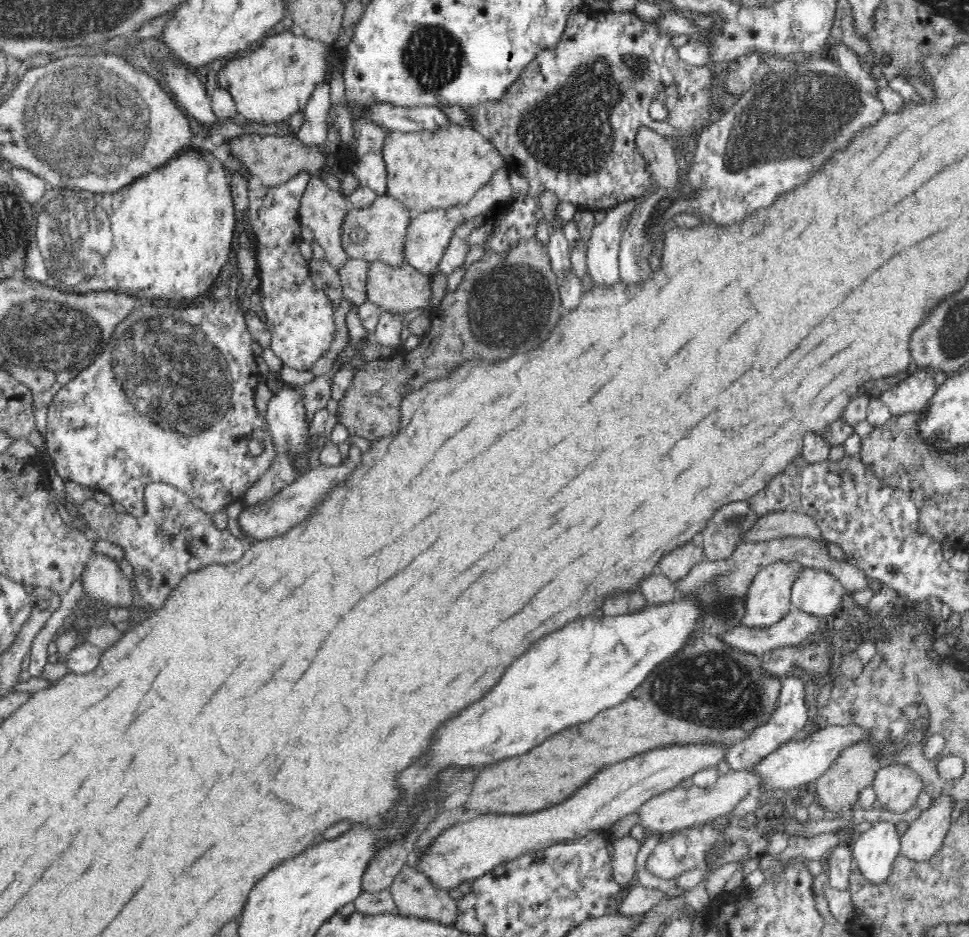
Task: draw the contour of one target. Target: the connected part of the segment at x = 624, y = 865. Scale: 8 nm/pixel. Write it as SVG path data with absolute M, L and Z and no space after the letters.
M632 835L616 837L612 842L611 869L616 882L628 885L636 874L636 860L640 852L641 841Z

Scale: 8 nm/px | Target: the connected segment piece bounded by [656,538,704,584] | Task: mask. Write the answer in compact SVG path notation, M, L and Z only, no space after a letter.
M700 539L676 545L664 553L656 564L660 572L679 584L690 574L693 566L703 559L703 545Z

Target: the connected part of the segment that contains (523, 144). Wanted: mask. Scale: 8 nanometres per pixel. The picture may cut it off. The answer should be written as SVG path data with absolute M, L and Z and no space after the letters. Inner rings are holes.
M570 12L567 16L563 31L560 36L549 47L544 47L533 54L533 57L522 67L518 76L502 91L496 98L486 99L477 103L466 105L461 104L461 111L470 124L477 132L484 134L503 154L506 163L511 171L521 174L529 182L529 188L534 192L542 190L556 190L562 202L568 202L577 207L584 206L591 211L597 209L610 209L628 200L638 200L646 195L650 187L650 174L646 170L646 163L638 155L634 147L634 132L640 123L646 123L654 127L661 134L666 136L689 134L691 128L706 126L706 120L710 115L708 106L708 96L711 90L711 73L708 67L690 66L684 61L679 60L675 53L675 47L670 43L670 36L664 36L657 31L656 22L648 23L640 20L633 12L602 12L590 13ZM654 102L662 102L668 110L664 120L655 120L650 116L650 106Z

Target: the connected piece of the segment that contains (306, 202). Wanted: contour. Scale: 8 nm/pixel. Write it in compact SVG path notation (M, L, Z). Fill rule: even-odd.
M310 175L310 178L306 181L304 192L300 196L300 206L296 210L298 223L300 226L313 230L318 244L326 251L325 260L335 270L340 268L342 261L347 258L339 245L339 228L348 207L349 202L339 192L334 192L328 186L326 180L323 180L318 175Z

